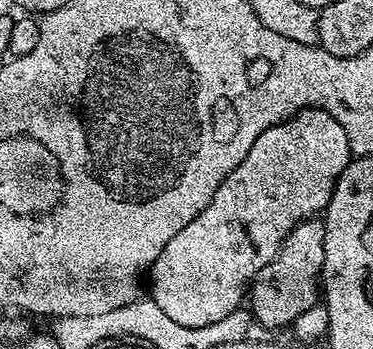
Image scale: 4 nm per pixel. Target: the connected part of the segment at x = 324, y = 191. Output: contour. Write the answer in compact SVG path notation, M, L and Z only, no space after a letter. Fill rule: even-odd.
M320 107L302 109L294 117L287 119L285 123L279 123L266 129L266 133L262 133L262 137L258 137L258 141L254 141L254 145L250 145L250 153L246 153L246 157L242 157L242 165L238 165L238 169L234 169L234 173L230 173L230 177L226 177L226 181L222 181L222 185L218 185L218 193L214 193L214 201L210 201L210 205L206 205L206 209L202 209L202 213L198 213L198 217L194 217L194 221L190 221L190 225L183 227L179 233L174 233L174 237L170 237L170 241L166 241L166 249L162 249L162 253L158 253L158 257L152 262L150 297L156 302L158 309L162 309L162 313L166 313L166 317L178 321L178 325L186 325L187 327L214 325L214 321L222 321L222 317L227 317L229 313L241 310L243 303L240 302L243 299L245 302L246 292L249 290L252 280L266 265L270 265L270 261L274 261L282 241L286 241L288 234L298 224L319 216L327 208L336 188L338 177L342 177L342 173L353 158L350 141L346 137L346 129L342 129L342 125L338 125L338 121L334 121L334 117L330 117L330 113L326 113Z

